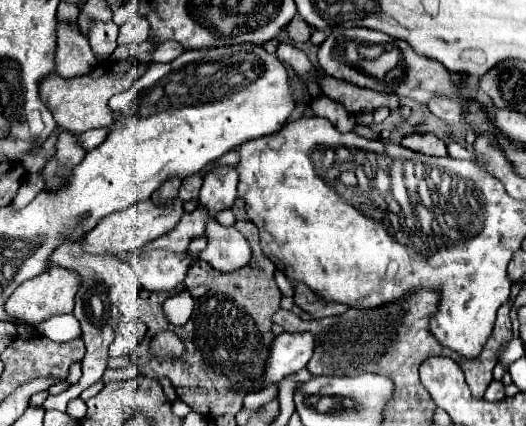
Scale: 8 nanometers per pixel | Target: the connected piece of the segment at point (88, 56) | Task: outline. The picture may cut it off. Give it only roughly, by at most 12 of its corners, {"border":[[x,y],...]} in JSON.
{"border":[[58,20],[54,64],[62,78],[96,58],[78,24]]}

